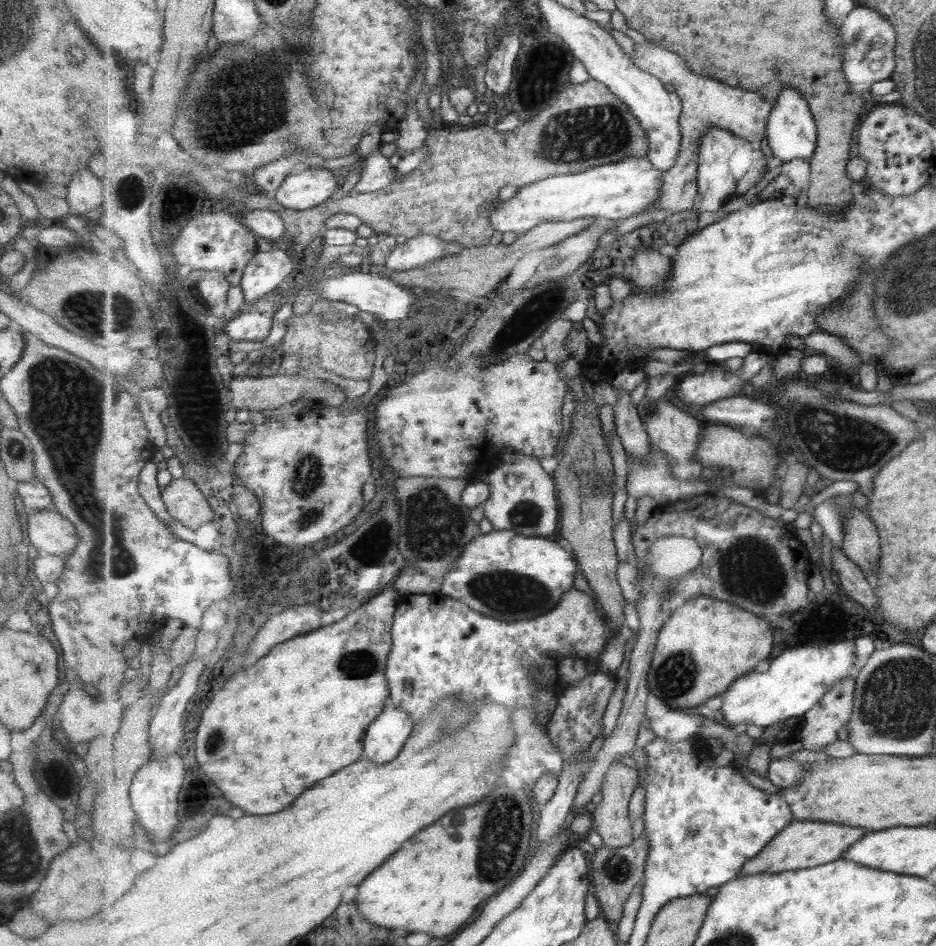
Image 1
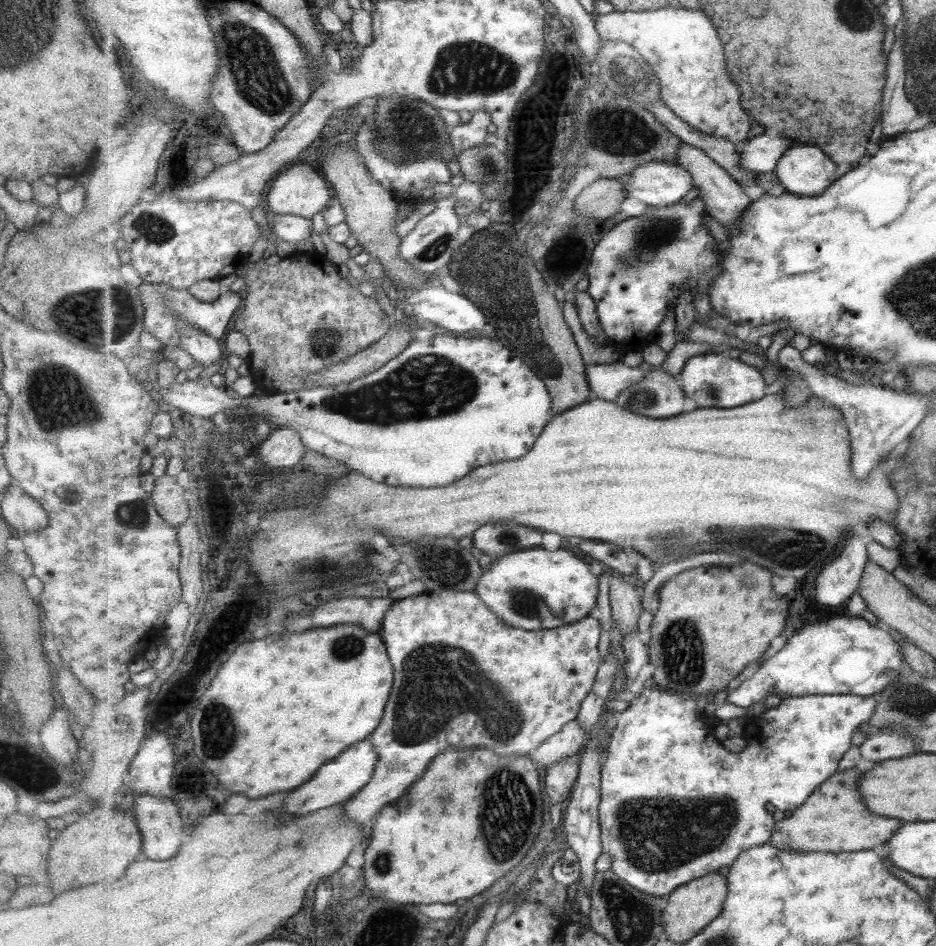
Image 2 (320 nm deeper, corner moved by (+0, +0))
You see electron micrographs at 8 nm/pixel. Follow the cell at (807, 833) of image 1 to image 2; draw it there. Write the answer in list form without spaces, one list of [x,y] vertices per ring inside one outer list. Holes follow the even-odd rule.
[[[856,767],[835,773],[818,786],[803,806],[791,812],[786,819],[776,822],[771,842],[781,850],[825,851],[835,854],[871,850],[887,843],[897,834],[897,830],[901,830],[903,822],[899,818],[873,816],[859,792],[859,780],[861,780],[861,771]],[[867,818],[873,818],[873,820],[867,820]]]

